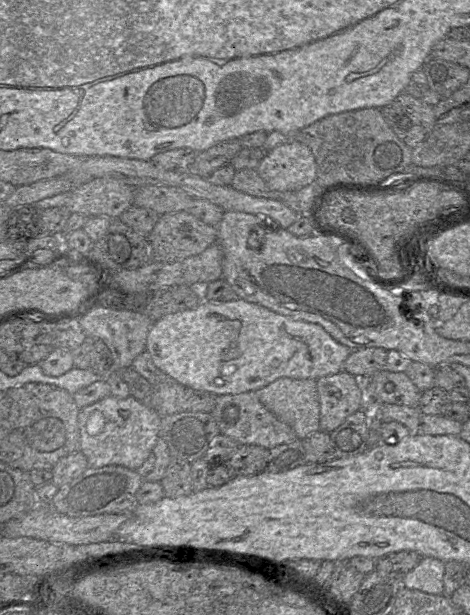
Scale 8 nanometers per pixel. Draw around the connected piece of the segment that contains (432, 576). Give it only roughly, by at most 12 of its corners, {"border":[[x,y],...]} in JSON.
{"border":[[433,557],[402,578],[409,589],[443,594],[445,562]]}

